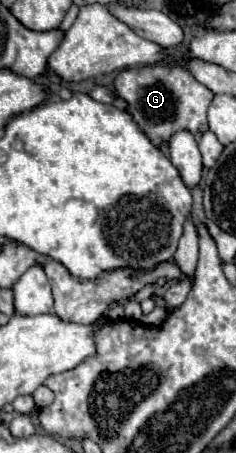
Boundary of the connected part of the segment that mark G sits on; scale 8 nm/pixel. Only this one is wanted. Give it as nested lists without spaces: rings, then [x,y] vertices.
[[[162,61],[146,67],[124,69],[114,79],[114,87],[116,93],[128,103],[128,115],[156,147],[168,143],[178,131],[190,131],[192,135],[208,131],[206,111],[214,99],[214,93],[208,87],[202,87],[202,83],[198,83],[190,71],[182,67],[182,63],[170,65]]]

